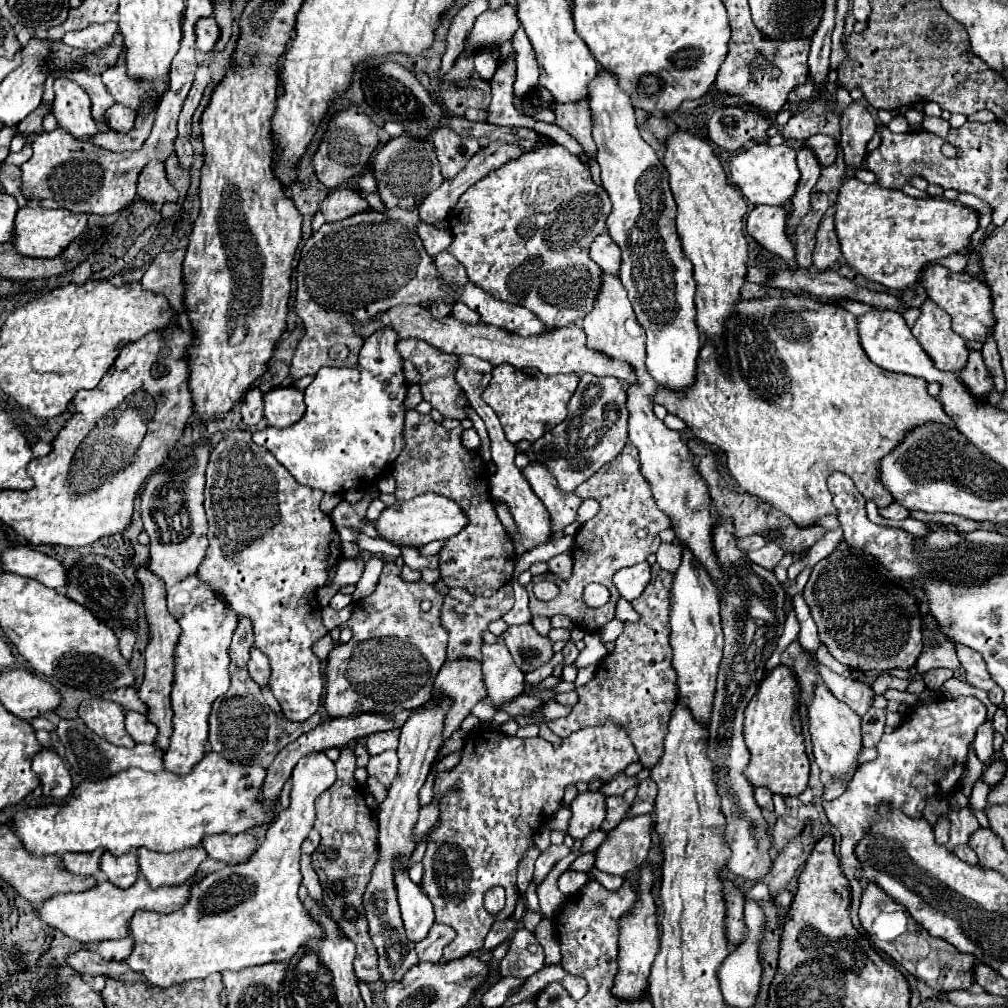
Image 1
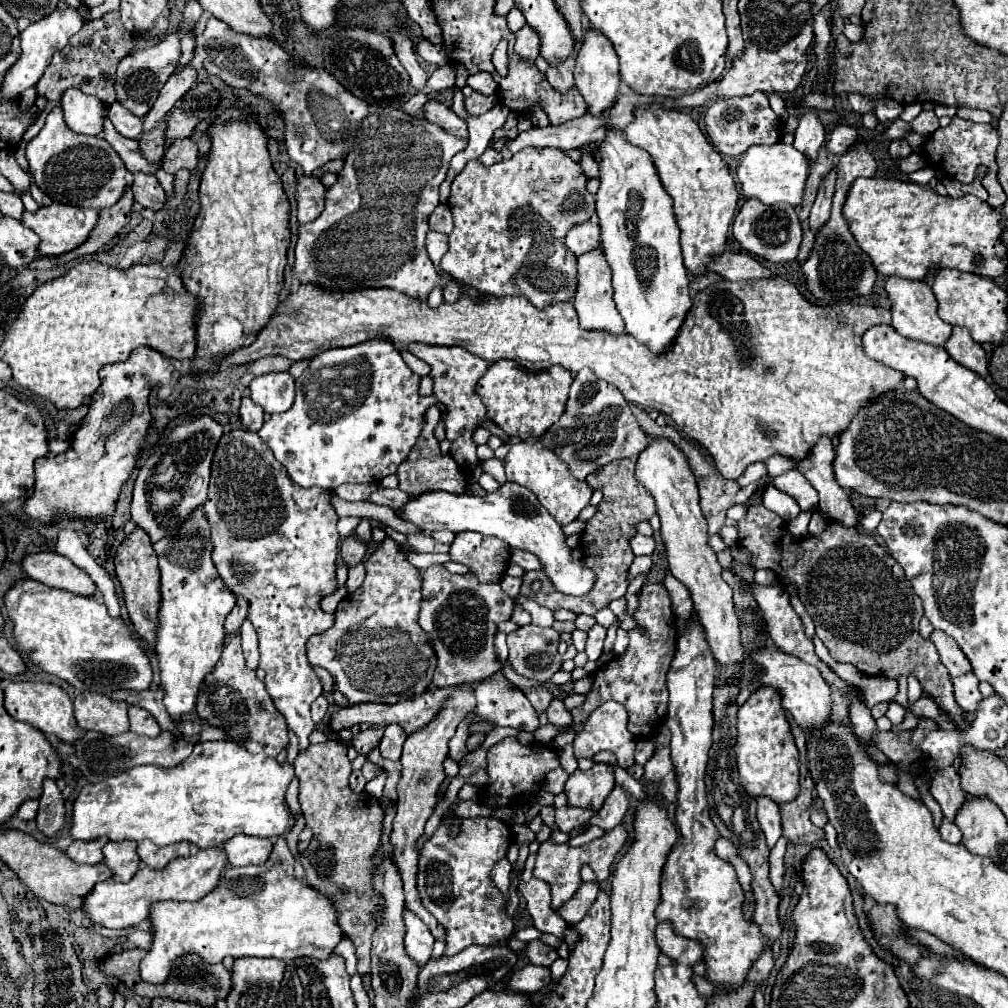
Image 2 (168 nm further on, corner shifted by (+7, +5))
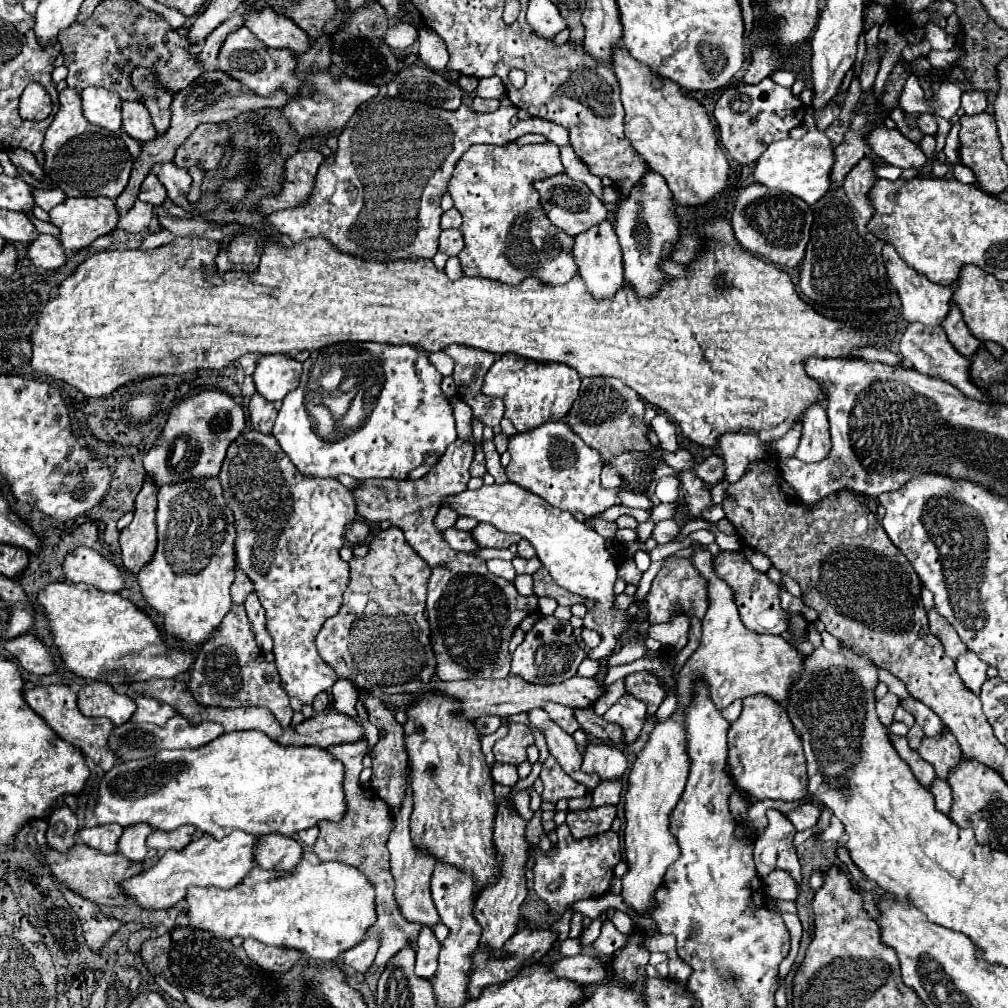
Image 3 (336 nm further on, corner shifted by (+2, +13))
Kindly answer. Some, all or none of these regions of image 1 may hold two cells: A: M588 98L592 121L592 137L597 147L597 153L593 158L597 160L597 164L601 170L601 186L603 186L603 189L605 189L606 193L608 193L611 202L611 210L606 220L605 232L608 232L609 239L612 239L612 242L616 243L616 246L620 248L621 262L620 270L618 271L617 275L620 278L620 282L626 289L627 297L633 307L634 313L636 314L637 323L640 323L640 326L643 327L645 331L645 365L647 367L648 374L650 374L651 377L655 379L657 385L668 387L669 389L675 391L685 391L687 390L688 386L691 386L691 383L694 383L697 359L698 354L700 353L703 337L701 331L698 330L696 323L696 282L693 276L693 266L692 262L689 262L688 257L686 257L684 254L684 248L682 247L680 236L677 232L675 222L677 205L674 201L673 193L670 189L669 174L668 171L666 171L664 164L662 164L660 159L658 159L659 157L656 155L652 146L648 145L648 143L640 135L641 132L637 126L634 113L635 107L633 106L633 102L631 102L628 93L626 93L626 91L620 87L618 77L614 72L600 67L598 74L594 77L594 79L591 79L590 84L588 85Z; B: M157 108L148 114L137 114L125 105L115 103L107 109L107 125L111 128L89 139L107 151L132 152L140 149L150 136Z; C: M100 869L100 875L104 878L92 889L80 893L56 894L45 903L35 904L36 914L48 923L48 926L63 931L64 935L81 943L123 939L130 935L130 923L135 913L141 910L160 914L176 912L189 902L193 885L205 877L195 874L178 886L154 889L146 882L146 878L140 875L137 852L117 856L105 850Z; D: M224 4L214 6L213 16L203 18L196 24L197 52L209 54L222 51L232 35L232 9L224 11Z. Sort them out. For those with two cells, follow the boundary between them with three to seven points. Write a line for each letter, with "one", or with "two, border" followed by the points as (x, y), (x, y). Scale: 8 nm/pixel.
A: one
B: two, border (137, 114), (134, 125), (130, 130), (126, 132), (111, 130)
C: two, border (140, 875), (126, 888), (116, 886), (103, 878)
D: two, border (213, 15), (220, 30), (215, 49)

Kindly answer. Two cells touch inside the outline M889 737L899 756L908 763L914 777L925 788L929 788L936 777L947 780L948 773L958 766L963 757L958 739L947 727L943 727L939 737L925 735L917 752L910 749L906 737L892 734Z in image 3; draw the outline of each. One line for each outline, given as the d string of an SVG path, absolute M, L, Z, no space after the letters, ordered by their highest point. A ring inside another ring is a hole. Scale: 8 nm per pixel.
M943 727L939 737L925 735L921 740L917 749L918 755L932 765L937 778L947 780L948 773L958 766L963 757L958 739L951 734L950 729Z
M890 734L889 737L899 756L902 757L902 760L908 763L908 767L912 770L914 777L920 784L922 784L922 786L929 788L932 781L934 781L934 778L937 777L936 771L932 765L925 762L925 760L922 760L917 752L910 749L906 737L899 737L892 734Z

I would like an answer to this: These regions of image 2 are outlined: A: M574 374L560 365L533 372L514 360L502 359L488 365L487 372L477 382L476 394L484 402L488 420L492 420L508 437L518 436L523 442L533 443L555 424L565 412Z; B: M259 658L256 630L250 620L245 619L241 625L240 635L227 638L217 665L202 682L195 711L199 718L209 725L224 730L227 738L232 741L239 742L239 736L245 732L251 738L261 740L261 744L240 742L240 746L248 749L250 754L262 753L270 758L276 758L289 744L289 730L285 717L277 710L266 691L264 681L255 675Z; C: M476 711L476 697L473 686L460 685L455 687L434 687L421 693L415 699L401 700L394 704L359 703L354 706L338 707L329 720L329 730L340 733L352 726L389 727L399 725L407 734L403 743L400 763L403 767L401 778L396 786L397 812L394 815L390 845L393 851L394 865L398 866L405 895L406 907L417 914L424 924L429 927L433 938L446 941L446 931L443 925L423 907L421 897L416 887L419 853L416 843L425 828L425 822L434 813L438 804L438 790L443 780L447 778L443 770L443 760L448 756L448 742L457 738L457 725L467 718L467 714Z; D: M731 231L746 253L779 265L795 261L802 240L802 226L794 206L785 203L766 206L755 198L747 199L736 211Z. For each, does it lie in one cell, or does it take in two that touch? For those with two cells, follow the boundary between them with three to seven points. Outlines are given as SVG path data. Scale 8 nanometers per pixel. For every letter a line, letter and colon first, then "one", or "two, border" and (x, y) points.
A: one
B: two, border (240, 635), (244, 663), (254, 671)
C: two, border (451, 688), (451, 692), (445, 698), (439, 711), (422, 728), (407, 735)
D: one

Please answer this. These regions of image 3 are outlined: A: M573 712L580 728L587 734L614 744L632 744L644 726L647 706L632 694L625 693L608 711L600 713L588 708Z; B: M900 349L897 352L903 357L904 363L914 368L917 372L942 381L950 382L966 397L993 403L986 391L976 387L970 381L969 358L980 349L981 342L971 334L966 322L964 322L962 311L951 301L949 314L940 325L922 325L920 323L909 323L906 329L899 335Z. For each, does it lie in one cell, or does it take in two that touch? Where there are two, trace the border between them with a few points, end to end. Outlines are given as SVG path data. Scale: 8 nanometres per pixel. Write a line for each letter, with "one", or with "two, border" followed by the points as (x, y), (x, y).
A: two, border (602, 713), (605, 719), (617, 724), (621, 728), (624, 743)
B: two, border (941, 325), (950, 343), (968, 359)

